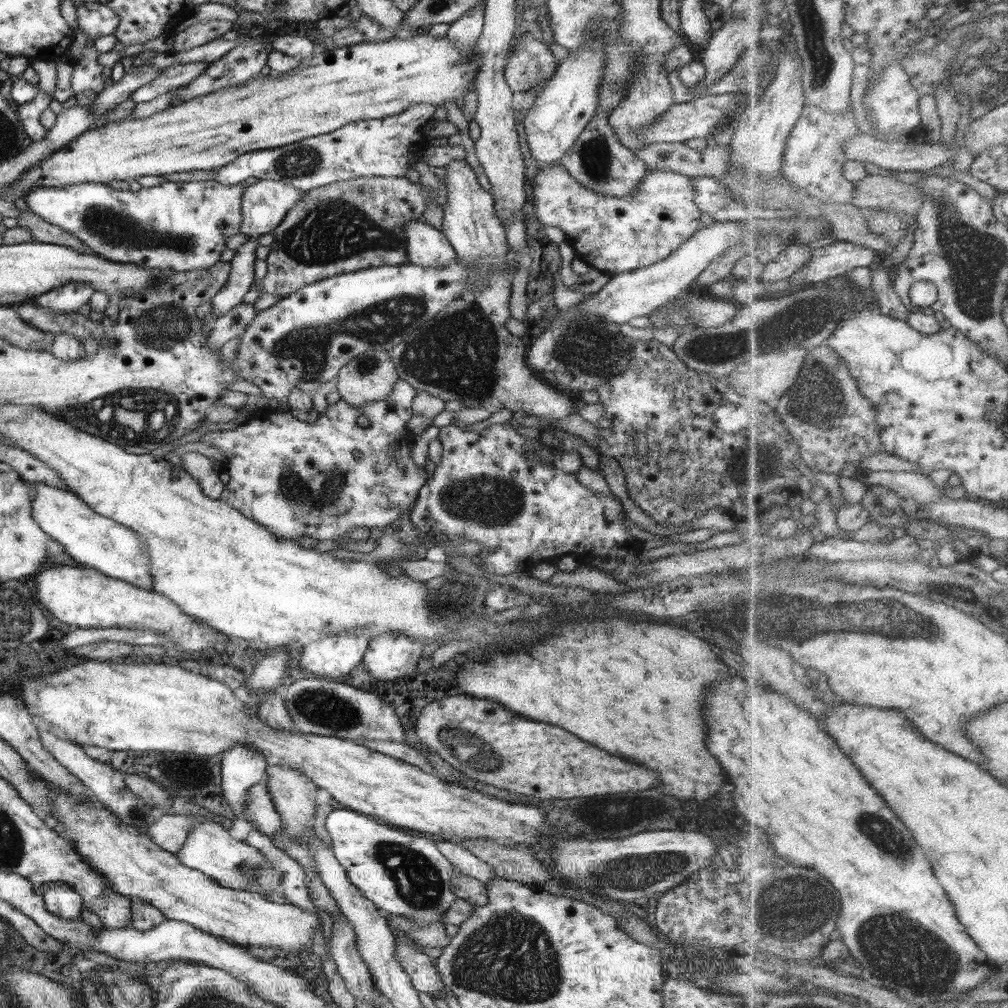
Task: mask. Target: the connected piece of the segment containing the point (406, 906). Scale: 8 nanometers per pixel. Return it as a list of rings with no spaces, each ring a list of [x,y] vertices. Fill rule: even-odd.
[[[343,807],[333,809],[324,822],[326,832],[332,840],[331,850],[340,864],[346,869],[348,879],[362,891],[362,895],[372,901],[384,914],[402,915],[416,921],[416,925],[440,922],[442,913],[450,907],[452,901],[458,898],[450,884],[454,874],[452,862],[442,855],[433,837],[426,834],[416,834],[384,824],[378,819],[354,812]]]

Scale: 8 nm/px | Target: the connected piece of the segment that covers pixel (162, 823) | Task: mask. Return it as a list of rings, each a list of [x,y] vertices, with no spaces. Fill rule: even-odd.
[[[158,814],[158,819],[148,825],[148,835],[157,846],[177,855],[194,825],[196,816],[190,814]]]

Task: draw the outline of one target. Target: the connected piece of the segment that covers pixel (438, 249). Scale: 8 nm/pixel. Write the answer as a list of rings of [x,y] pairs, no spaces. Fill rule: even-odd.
[[[420,220],[404,224],[406,252],[410,263],[421,267],[444,267],[457,258],[452,245],[440,229]]]

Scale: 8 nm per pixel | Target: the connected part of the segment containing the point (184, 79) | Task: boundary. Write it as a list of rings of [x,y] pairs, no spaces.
[[[202,61],[168,66],[160,72],[159,76],[155,77],[155,80],[152,80],[152,83],[133,92],[132,101],[137,105],[154,100],[172,90],[176,91],[193,82],[199,74],[205,74],[208,68],[209,64]]]

